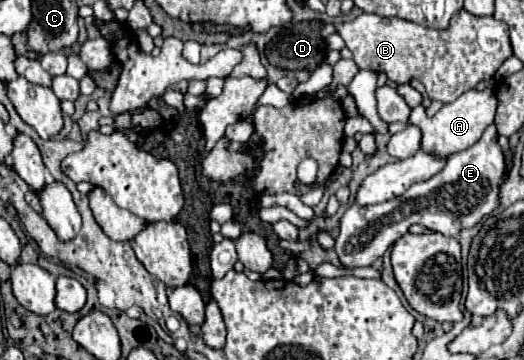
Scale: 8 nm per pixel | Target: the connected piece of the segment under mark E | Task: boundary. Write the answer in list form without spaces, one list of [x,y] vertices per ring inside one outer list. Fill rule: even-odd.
[[[490,125],[485,129],[480,141],[472,147],[458,151],[448,157],[446,167],[428,181],[412,185],[404,195],[394,201],[386,201],[380,205],[358,207],[352,205],[340,225],[340,235],[336,237],[336,255],[346,269],[372,265],[378,257],[386,253],[386,249],[396,243],[404,233],[408,233],[410,225],[420,223],[430,227],[446,237],[456,237],[462,229],[474,227],[484,215],[498,207],[498,191],[504,175],[504,155],[498,145],[496,127]]]

